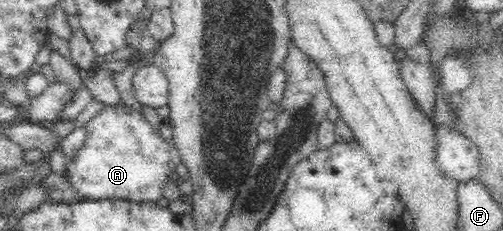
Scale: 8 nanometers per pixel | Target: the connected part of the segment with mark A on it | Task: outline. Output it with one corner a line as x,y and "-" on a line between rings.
105,105
85,125
83,145
73,158
66,160
66,183
83,198
101,200
104,198
127,199
133,202
157,201
162,196
163,184
169,182
169,172
175,171
181,163
180,154
173,142
166,142
143,116
130,106

